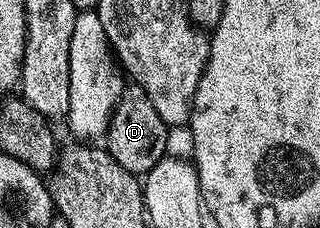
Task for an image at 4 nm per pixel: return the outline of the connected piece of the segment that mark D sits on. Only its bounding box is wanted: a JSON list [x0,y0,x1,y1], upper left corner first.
[104,83,170,175]

